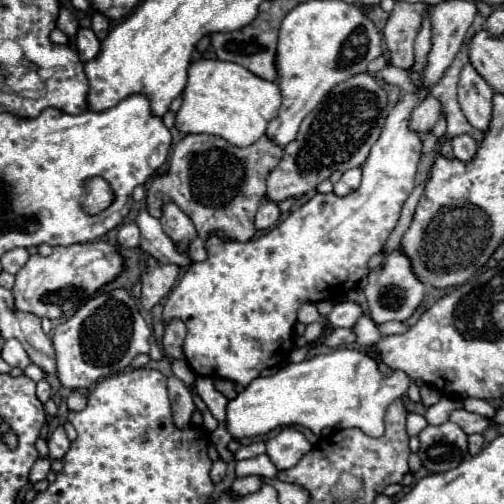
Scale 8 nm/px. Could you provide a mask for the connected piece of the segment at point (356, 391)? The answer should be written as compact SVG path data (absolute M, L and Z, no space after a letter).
M337 348L329 354L313 356L311 360L303 360L299 364L289 364L287 368L265 376L255 378L235 400L227 404L227 428L233 438L253 438L263 436L269 430L283 426L283 424L299 424L309 428L313 434L321 436L321 430L325 428L359 428L369 436L383 436L383 416L387 406L403 398L407 394L407 388L411 384L411 378L405 372L393 370L391 374L383 376L379 372L377 360L367 356L363 350L349 350L349 348Z

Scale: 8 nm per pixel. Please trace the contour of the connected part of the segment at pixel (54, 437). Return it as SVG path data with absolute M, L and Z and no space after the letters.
M57 426L51 436L47 438L47 444L49 444L49 458L51 460L61 460L65 456L65 452L69 450L69 438L63 430L63 426Z

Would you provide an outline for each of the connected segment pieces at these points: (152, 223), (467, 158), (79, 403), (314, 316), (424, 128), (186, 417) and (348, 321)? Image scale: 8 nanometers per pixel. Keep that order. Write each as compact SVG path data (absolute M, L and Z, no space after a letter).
M143 210L143 212L139 212L135 224L141 230L141 248L147 254L155 256L163 264L169 264L169 262L179 264L179 266L187 266L189 264L187 254L177 252L177 248L171 242L171 238L163 232L159 218L155 218L147 210Z
M467 134L453 138L451 146L453 146L455 158L461 160L461 162L465 162L465 164L471 162L473 156L475 156L475 152L477 152L477 144L475 144L475 140L473 140L471 136L467 136Z
M75 390L75 392L67 398L67 406L69 406L69 410L83 410L83 408L87 406L87 396Z
M312 302L303 303L297 313L298 321L304 325L308 325L315 321L322 321L322 318L315 305L316 304Z
M427 96L421 104L417 104L411 112L411 118L409 118L409 128L417 134L421 132L429 132L435 122L439 120L439 116L443 116L443 108L441 108L441 102L433 96Z
M177 376L169 378L169 398L171 398L171 408L173 408L175 424L179 428L187 426L191 422L191 414L195 410L195 404L193 404L189 388Z
M339 302L325 316L325 322L333 328L351 328L359 316L363 316L363 310L357 302Z

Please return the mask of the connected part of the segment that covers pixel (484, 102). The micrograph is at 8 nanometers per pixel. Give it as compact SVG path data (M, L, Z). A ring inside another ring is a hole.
M467 64L459 78L459 104L469 124L481 132L487 132L491 124L493 96L493 88L475 72L471 64Z

